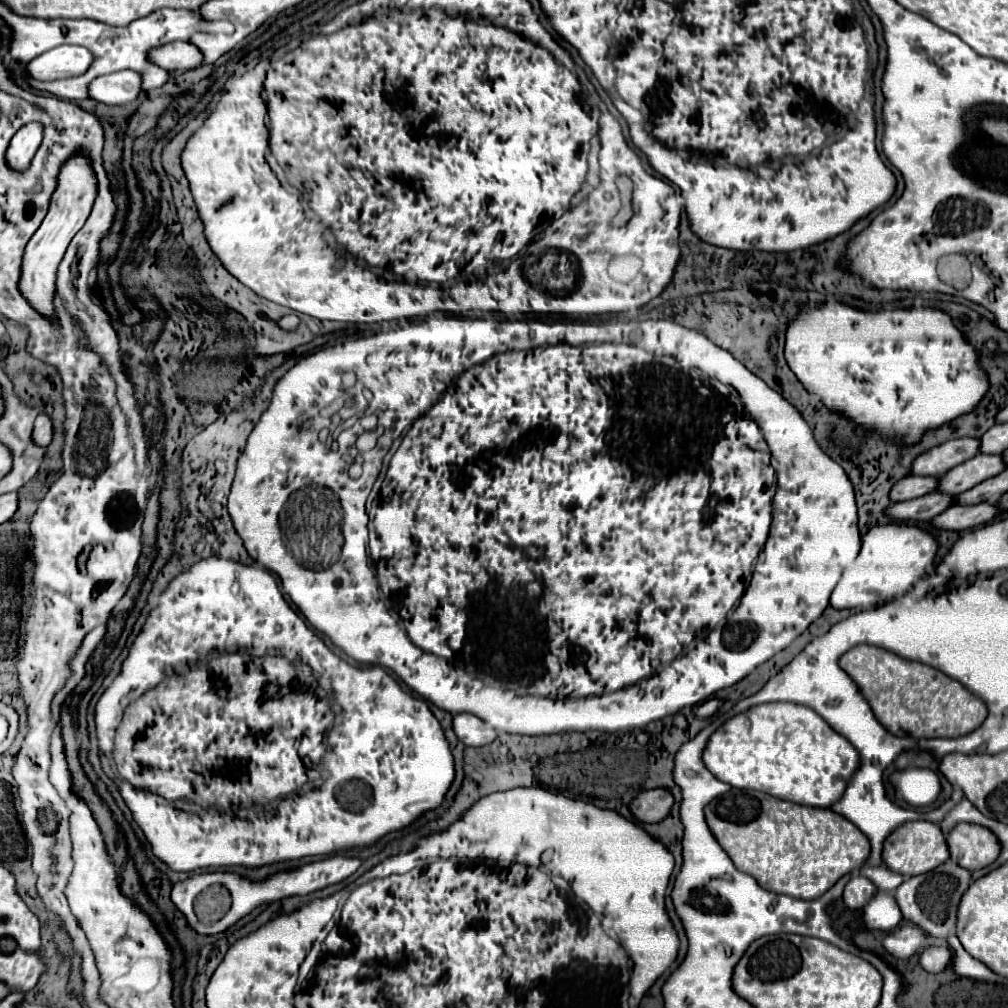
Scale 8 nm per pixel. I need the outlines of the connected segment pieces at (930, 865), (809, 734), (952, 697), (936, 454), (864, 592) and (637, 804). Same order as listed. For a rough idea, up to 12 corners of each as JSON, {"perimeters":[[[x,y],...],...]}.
{"perimeters":[[[907,822],[883,844],[883,862],[903,876],[949,858],[941,828]],[[809,706],[729,718],[703,762],[735,788],[831,808],[861,756]],[[879,646],[845,652],[895,736],[959,738],[985,702],[937,668]],[[977,438],[949,440],[913,462],[919,476],[947,474],[971,460]],[[877,524],[831,594],[867,610],[933,564],[939,542],[915,524]],[[669,790],[639,794],[629,808],[639,822],[659,822],[675,798]]]}

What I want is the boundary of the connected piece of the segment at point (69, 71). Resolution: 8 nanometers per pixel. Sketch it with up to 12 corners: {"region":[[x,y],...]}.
{"region":[[63,44],[29,62],[35,80],[85,74],[93,54]]}

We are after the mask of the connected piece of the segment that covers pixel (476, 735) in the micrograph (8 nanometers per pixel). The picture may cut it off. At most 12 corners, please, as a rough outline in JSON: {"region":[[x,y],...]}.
{"region":[[457,714],[453,730],[465,746],[485,746],[495,730],[473,714]]}

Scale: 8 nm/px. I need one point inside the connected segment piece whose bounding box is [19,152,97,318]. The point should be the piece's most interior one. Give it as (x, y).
(73, 200)

